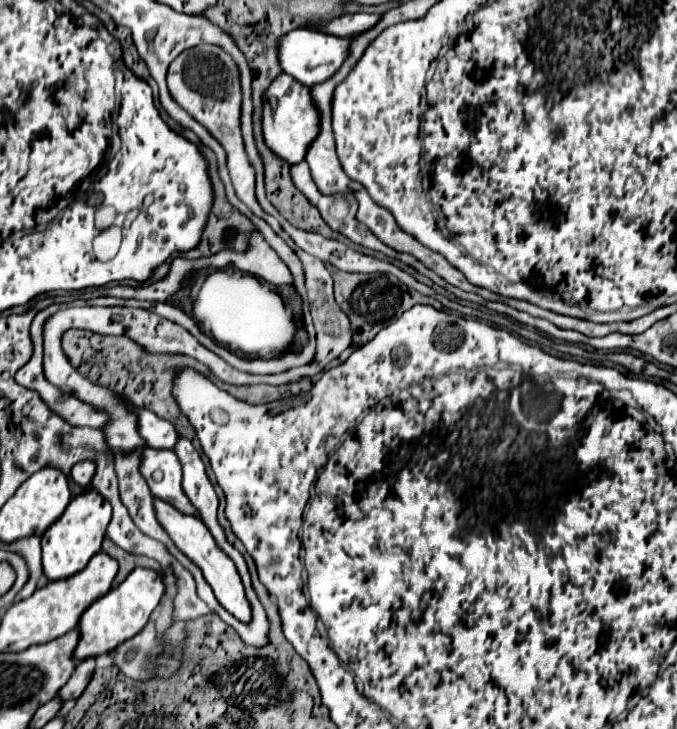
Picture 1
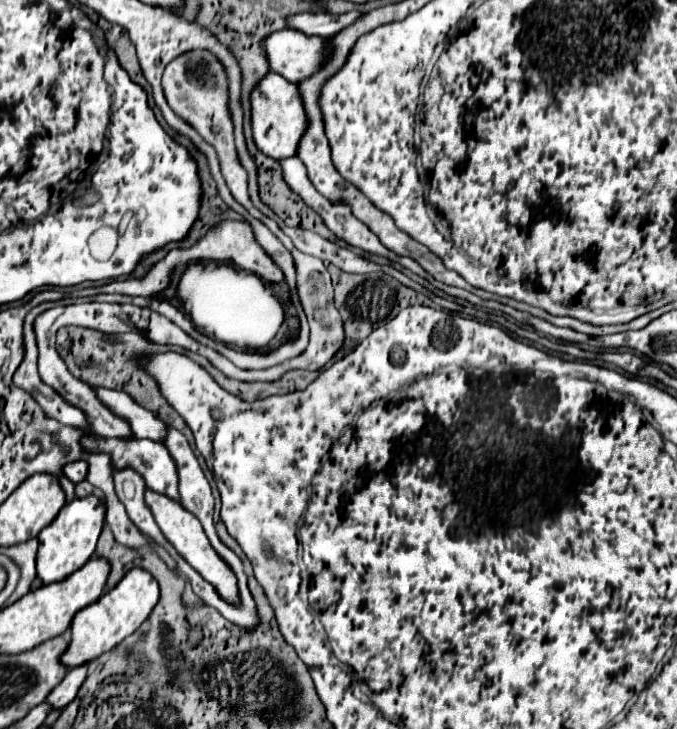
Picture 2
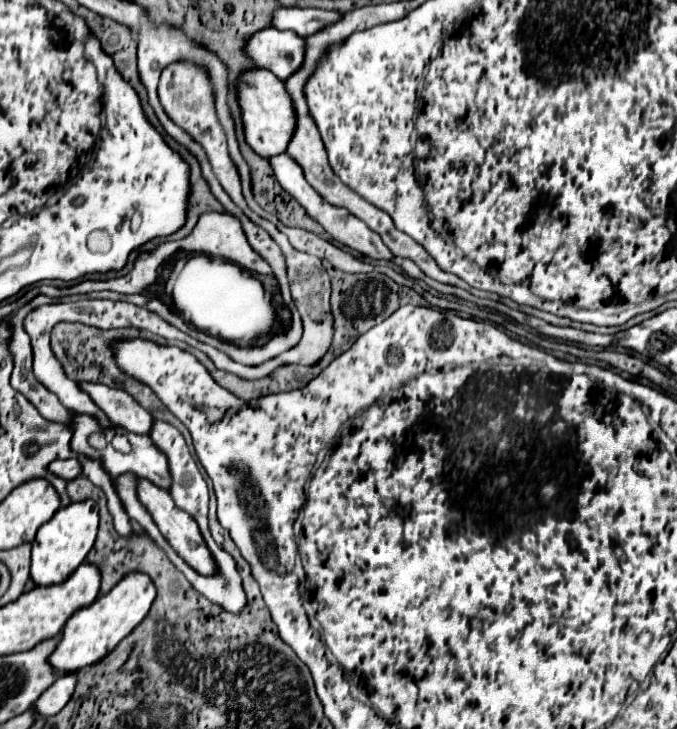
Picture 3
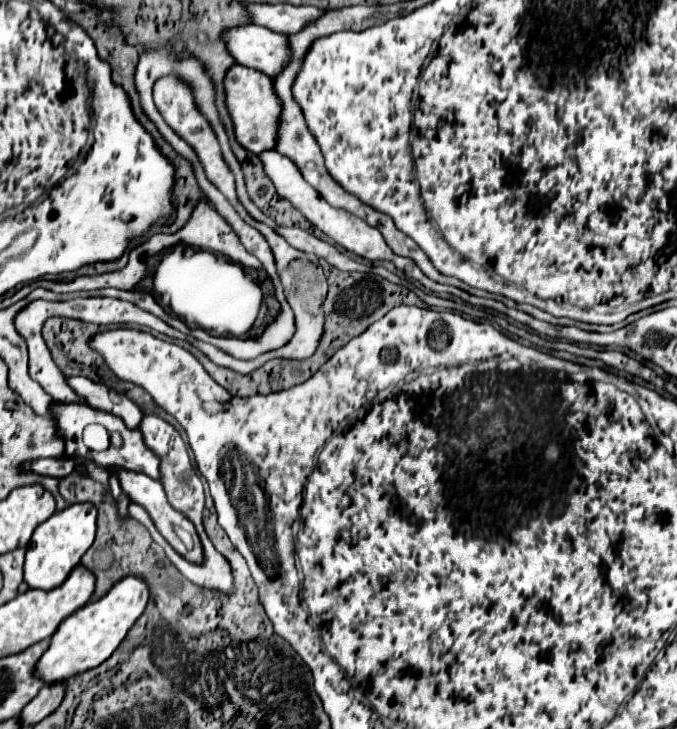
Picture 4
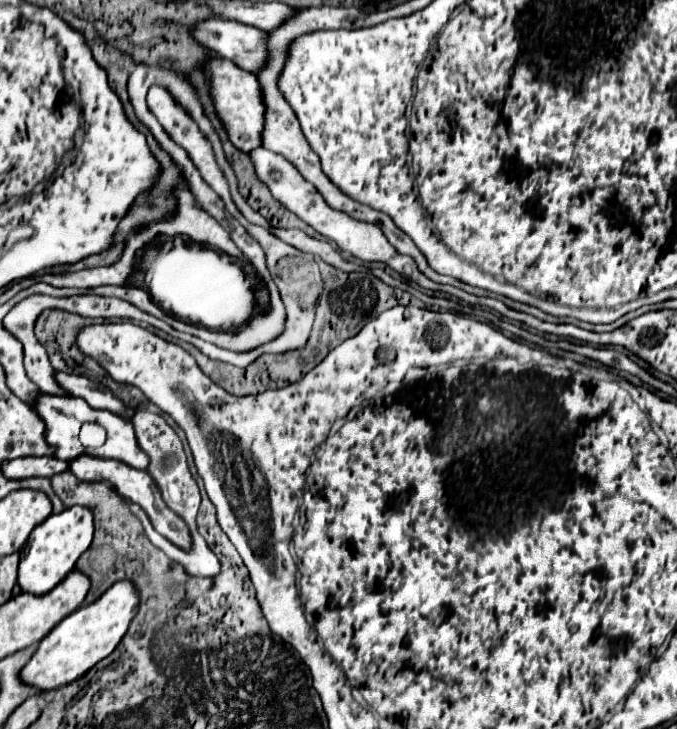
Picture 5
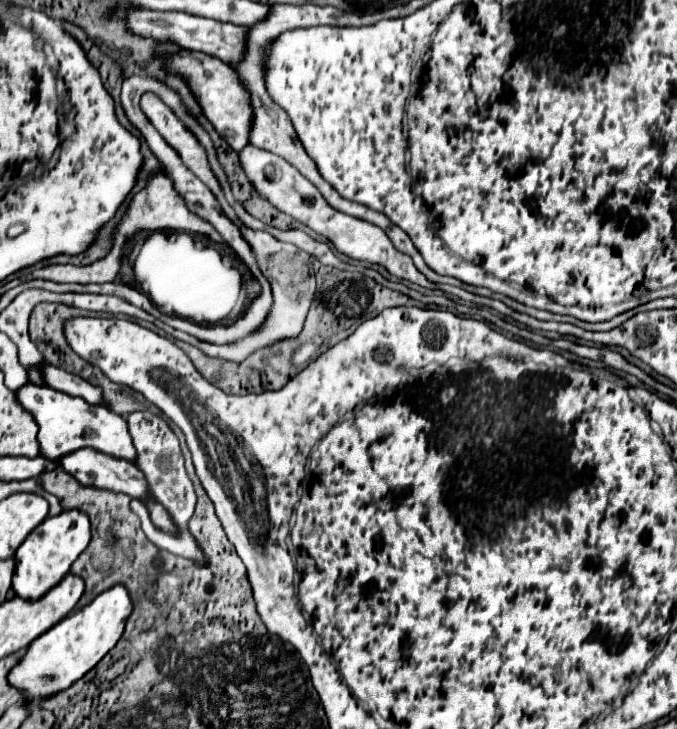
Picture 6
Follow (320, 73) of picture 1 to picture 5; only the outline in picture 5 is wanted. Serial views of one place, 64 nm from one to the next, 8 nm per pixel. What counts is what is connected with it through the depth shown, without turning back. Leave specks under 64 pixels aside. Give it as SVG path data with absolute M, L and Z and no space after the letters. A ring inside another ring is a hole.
M214 18L200 22L192 34L202 46L254 74L262 72L268 64L268 56L264 54L264 30L260 28Z

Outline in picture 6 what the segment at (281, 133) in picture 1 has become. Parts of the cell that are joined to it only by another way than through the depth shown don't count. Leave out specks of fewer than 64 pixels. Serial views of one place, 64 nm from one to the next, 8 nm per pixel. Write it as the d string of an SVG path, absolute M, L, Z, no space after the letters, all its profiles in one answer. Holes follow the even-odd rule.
M180 52L168 60L168 70L172 74L182 74L190 88L194 90L204 116L214 124L218 134L240 152L240 148L246 148L250 144L248 136L252 132L252 104L248 100L248 90L244 88L244 82L236 72L232 72L232 66L216 60L214 56L208 56L204 52Z

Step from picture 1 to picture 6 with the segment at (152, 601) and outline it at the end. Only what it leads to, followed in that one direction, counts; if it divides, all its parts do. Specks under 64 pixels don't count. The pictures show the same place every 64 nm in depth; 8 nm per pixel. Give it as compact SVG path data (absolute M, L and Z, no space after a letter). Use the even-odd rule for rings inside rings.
M122 584L112 586L110 590L102 592L94 602L68 614L64 620L60 620L60 624L38 636L38 640L32 642L32 646L20 660L20 664L16 664L8 674L8 682L20 692L26 692L30 700L36 696L52 696L60 690L66 690L88 670L92 670L116 646L132 610L134 606L128 590Z

